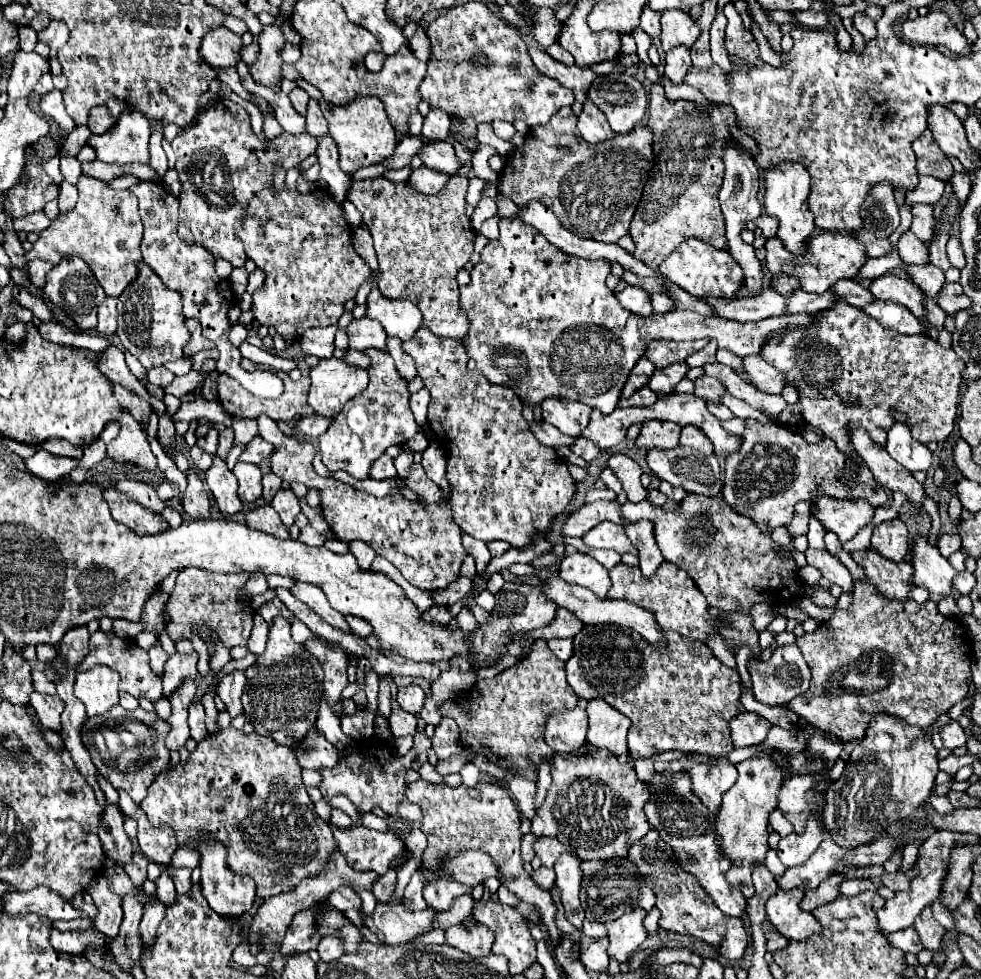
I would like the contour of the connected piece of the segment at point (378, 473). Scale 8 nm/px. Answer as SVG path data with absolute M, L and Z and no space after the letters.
M382 454L370 470L370 478L374 480L390 480L396 478L396 468L394 468L394 460L388 454Z

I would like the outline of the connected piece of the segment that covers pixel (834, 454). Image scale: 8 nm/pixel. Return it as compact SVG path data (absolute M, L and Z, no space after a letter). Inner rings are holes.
M748 420L740 450L726 458L722 496L724 502L732 506L732 510L738 510L738 514L752 518L752 522L756 522L760 530L768 530L768 532L778 526L788 526L794 514L794 506L800 500L812 500L816 496L834 496L834 498L852 498L852 500L862 498L868 500L874 508L882 506L888 500L888 494L874 482L870 468L864 462L858 466L852 460L848 460L842 452L836 450L836 444L830 438L824 438L820 444L808 444L804 442L798 430L778 426L776 422L760 424L758 420Z

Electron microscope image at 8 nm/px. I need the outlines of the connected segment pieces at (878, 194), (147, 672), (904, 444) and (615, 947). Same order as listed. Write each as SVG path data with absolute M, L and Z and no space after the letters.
M880 182L872 188L860 208L860 216L864 220L864 230L872 232L876 238L888 238L900 226L900 212L890 182Z
M102 630L94 632L90 636L90 652L84 658L84 662L78 666L78 672L94 668L98 664L104 664L104 666L108 666L120 674L120 690L122 692L128 692L134 698L148 698L150 702L164 698L162 676L152 674L152 670L148 666L148 652L142 650L134 640L118 638L118 636L114 636L114 632L102 632Z
M894 424L892 430L888 432L888 442L886 442L888 454L906 466L910 472L916 470L928 470L932 464L932 452L926 448L926 444L916 442L910 436L910 430L904 424Z
M634 910L630 914L620 916L614 922L608 922L608 956L616 958L618 962L628 962L632 952L638 950L638 946L646 940L646 930L642 928L646 912L644 910Z

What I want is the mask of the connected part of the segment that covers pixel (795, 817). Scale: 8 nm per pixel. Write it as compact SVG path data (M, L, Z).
M794 774L786 778L780 790L778 798L778 810L784 814L784 818L794 826L796 832L802 832L806 826L806 820L810 816L812 806L806 802L806 792L820 780L820 774Z

